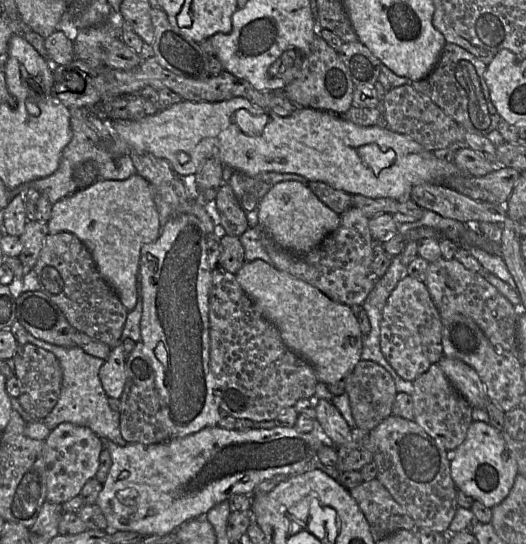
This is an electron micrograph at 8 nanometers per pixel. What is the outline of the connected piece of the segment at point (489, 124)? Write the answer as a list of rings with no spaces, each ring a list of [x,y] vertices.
[[[447,42],[428,76],[411,81],[411,86],[428,96],[465,130],[487,135],[497,129],[502,117],[493,104],[485,80],[487,65],[457,44]]]

